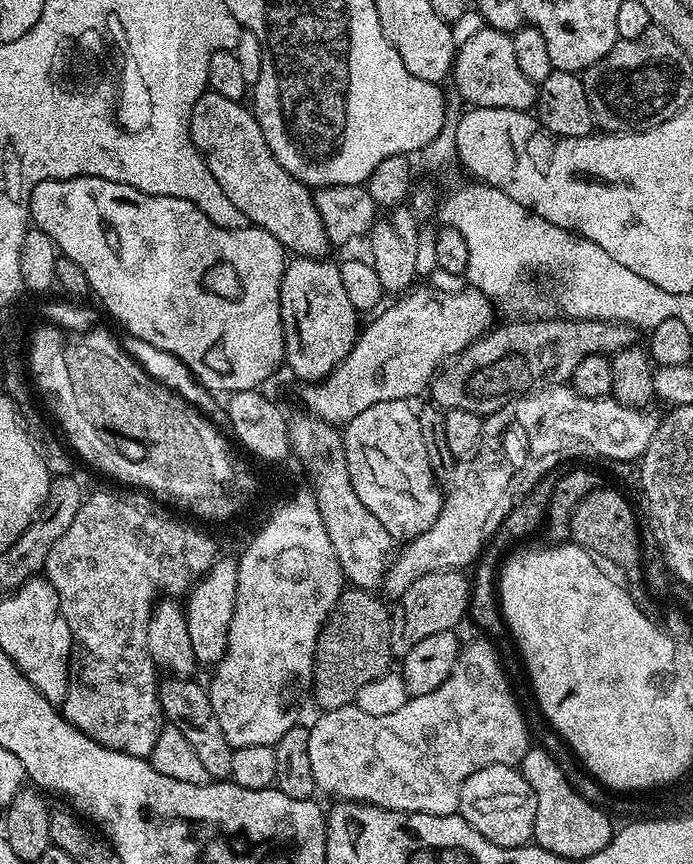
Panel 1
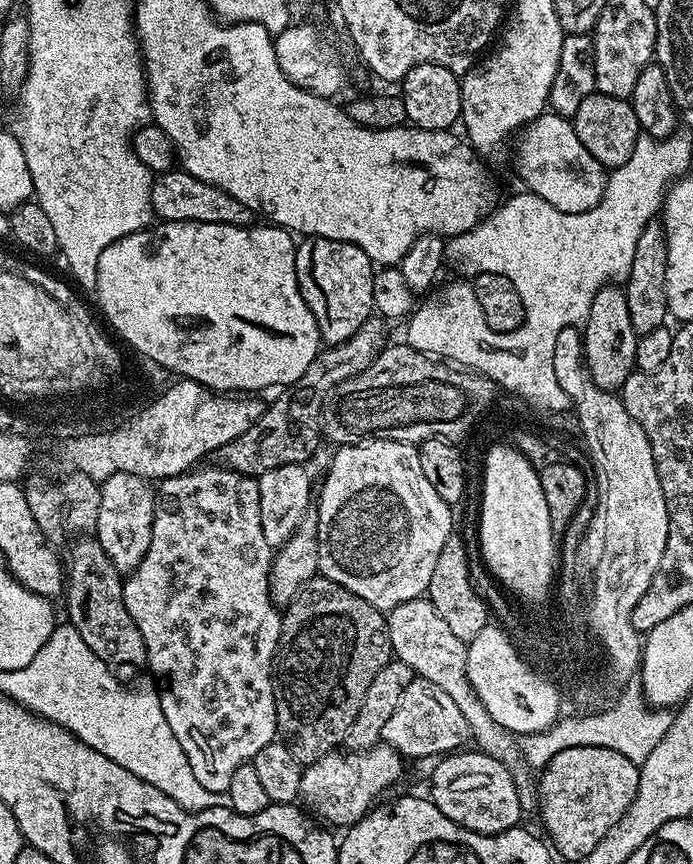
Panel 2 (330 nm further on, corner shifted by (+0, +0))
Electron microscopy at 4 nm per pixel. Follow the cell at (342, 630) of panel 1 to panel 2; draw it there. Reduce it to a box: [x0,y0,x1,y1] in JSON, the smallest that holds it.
[272,575,393,766]

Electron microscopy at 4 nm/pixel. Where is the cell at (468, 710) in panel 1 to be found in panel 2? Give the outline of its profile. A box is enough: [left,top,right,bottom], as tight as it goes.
[300,742,405,830]

